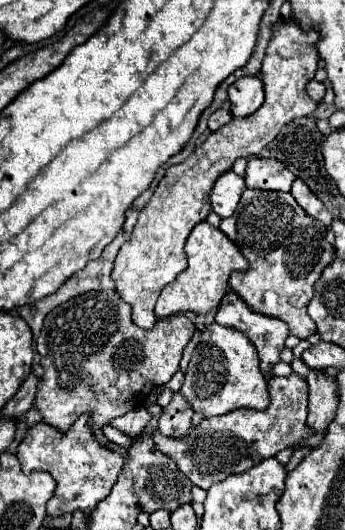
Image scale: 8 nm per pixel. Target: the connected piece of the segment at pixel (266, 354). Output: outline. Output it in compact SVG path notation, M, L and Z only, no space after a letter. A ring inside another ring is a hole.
M227 292L225 298L221 300L219 304L219 310L215 314L215 322L225 326L225 328L233 328L233 330L239 330L243 332L249 342L257 348L257 354L259 354L259 360L261 360L261 372L267 380L273 378L273 366L279 362L279 354L281 350L285 348L285 338L289 336L289 330L287 330L287 324L277 320L277 318L269 318L269 316L263 316L263 314L257 314L253 312L247 304L243 304L243 300L235 294L235 292Z

